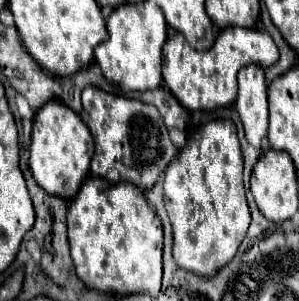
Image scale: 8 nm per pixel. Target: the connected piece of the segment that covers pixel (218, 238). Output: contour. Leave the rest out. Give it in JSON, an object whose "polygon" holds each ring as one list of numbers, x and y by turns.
{"polygon":[[210,121,188,137,184,149,180,149,180,155,164,173,164,201,174,231,174,261,180,269,212,277,232,261,250,225,250,209,242,181,242,151,232,121]]}

